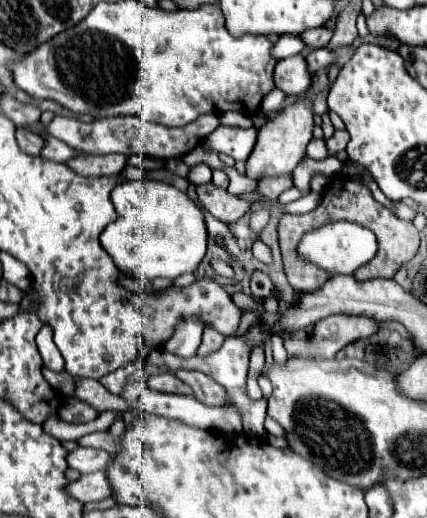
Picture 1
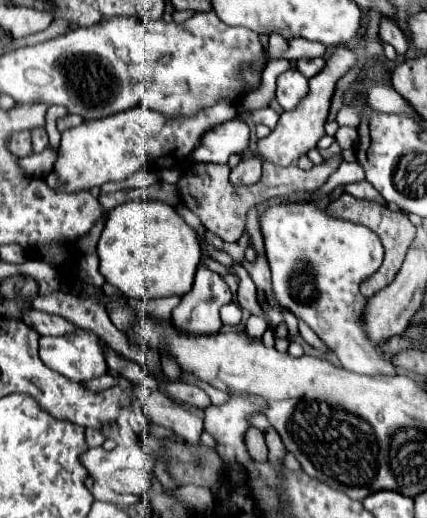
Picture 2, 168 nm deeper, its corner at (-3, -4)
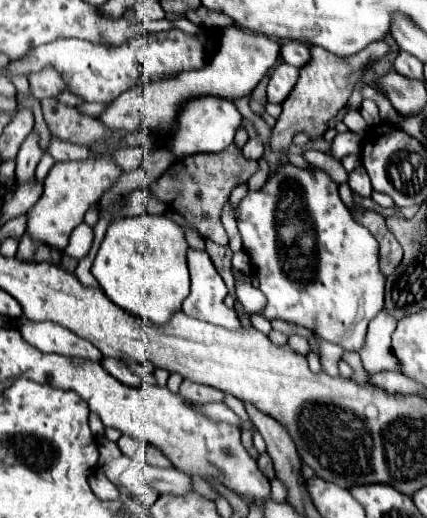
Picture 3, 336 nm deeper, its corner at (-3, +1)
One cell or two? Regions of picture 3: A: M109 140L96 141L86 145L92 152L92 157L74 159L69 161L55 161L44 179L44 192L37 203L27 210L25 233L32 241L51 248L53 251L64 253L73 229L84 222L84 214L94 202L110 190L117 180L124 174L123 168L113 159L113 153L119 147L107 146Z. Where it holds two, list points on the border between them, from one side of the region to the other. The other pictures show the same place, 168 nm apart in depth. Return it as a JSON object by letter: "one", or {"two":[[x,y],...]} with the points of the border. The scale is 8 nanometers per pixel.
{"A":"one"}

